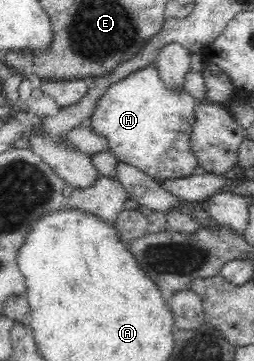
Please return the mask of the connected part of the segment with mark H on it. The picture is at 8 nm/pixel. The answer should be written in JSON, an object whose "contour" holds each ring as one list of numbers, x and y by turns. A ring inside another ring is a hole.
{"contour":[[148,66,111,85,101,99,98,99,89,123,93,133,107,139,106,149,117,158,117,163,134,166,161,184,167,179,181,179,196,174,200,166,191,149,196,100,185,89,183,92,169,92,158,73,155,67]]}

